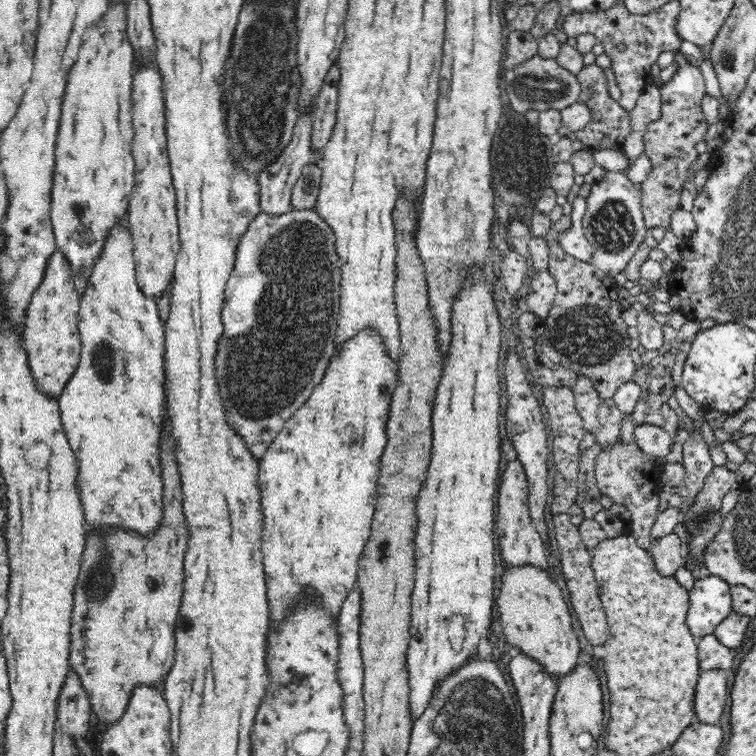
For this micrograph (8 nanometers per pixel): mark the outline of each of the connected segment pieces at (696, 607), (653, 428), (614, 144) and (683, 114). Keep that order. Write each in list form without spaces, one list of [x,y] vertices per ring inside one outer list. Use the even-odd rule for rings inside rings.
[[[705,573],[689,591],[686,624],[696,639],[713,634],[716,626],[733,612],[731,585],[719,576]]]
[[[662,423],[636,425],[633,435],[638,448],[655,458],[670,453],[674,440],[674,434],[662,427]]]
[[[592,64],[585,66],[577,76],[580,79],[580,85],[582,85],[578,101],[583,102],[588,109],[592,109],[590,110],[592,120],[582,130],[576,131],[572,138],[580,140],[588,150],[610,149],[623,151],[626,137],[632,132],[630,112],[610,97],[604,69]]]
[[[680,52],[674,62],[679,64],[678,70],[669,82],[659,88],[662,116],[656,122],[650,122],[643,134],[645,154],[652,164],[652,171],[640,185],[643,219],[648,228],[659,226],[665,229],[673,212],[681,208],[680,198],[688,168],[700,155],[695,148],[704,140],[708,130],[700,107],[707,94],[703,75],[698,66],[693,66],[687,56]]]

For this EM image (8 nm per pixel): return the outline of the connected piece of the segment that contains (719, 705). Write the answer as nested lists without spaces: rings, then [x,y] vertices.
[[[710,670],[704,672],[696,686],[694,710],[698,720],[704,724],[718,724],[728,696],[726,672]]]

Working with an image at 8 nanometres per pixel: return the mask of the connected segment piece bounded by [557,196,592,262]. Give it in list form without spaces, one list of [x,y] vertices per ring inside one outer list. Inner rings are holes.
[[[576,197],[572,203],[571,225],[559,234],[557,243],[565,251],[578,260],[590,262],[592,249],[587,241],[582,226],[582,219],[586,210],[586,201],[582,197]]]

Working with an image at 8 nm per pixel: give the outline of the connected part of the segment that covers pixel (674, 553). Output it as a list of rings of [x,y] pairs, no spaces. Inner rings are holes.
[[[674,533],[654,539],[649,552],[655,569],[662,576],[673,576],[680,567],[685,566],[684,543]]]

